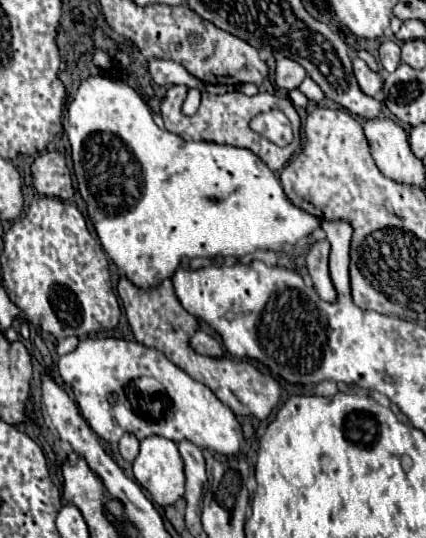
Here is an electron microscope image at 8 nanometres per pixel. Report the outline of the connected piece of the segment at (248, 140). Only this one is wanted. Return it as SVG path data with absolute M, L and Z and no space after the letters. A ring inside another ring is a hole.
M233 91L233 93L225 93L225 95L211 95L211 93L203 93L201 95L201 105L199 111L193 117L185 117L179 113L179 107L173 105L173 93L167 93L163 103L161 103L161 117L165 121L165 129L183 137L183 139L191 139L191 141L211 141L211 143L219 143L219 145L233 145L233 147L243 147L253 151L263 163L267 163L267 167L271 171L281 171L285 167L285 163L291 159L291 155L297 151L299 147L299 113L295 111L293 103L287 97L277 97L271 95L267 91L257 93L253 97L241 93L241 91ZM271 109L279 109L283 111L293 125L293 143L287 147L279 147L275 143L271 143L269 139L257 135L249 125L247 125L247 117L255 117L261 111L271 111Z

